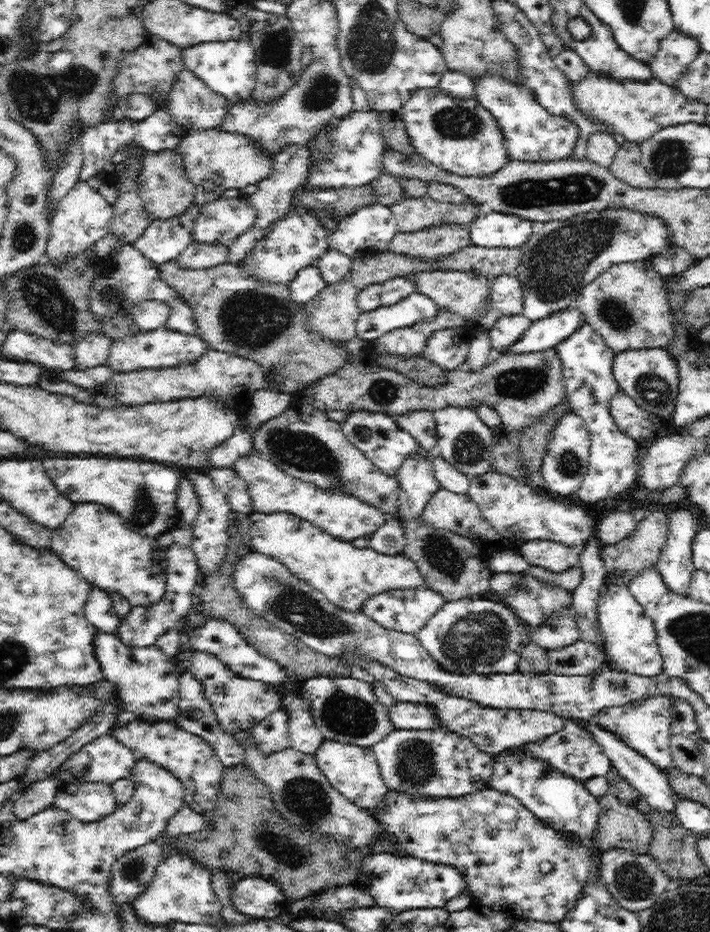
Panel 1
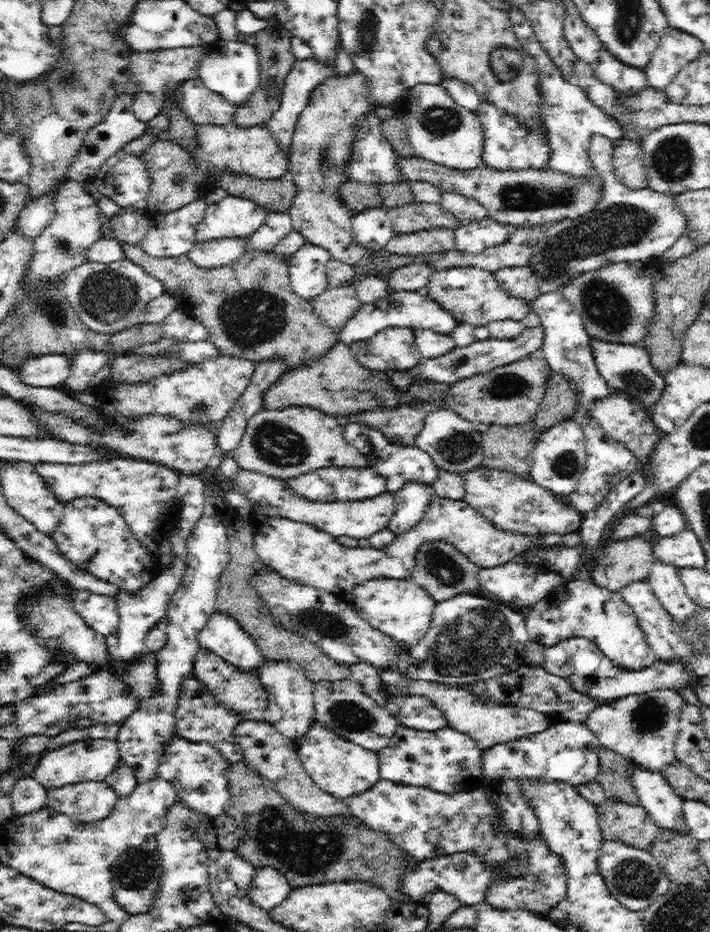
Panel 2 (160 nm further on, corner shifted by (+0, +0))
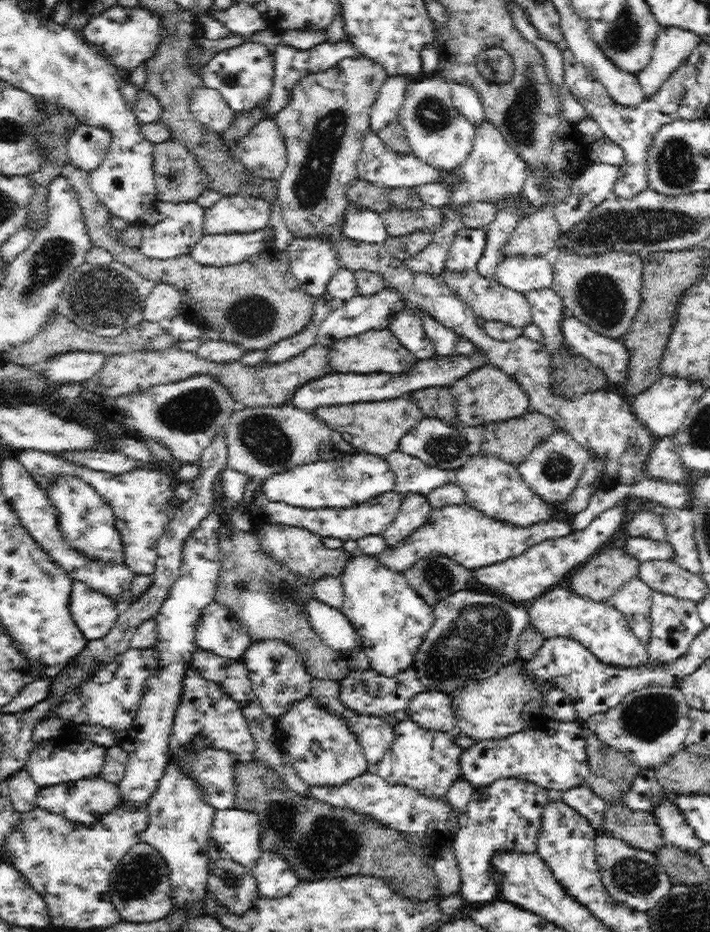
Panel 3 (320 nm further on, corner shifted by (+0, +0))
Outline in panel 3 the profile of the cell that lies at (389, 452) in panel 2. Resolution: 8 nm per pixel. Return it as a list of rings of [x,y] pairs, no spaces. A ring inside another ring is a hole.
[[[397,449],[384,460],[389,462],[390,469],[396,475],[394,492],[405,495],[408,492],[428,496],[429,492],[452,481],[448,478],[448,471],[435,466],[428,466],[410,454],[404,454]]]

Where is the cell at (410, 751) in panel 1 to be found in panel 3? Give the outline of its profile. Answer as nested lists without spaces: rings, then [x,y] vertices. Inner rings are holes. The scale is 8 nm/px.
[[[410,719],[396,722],[394,728],[395,740],[392,747],[384,754],[380,762],[370,768],[369,773],[384,778],[384,781],[392,784],[392,786],[411,787],[414,791],[420,792],[420,795],[430,796],[431,798],[445,796],[456,780],[463,779],[463,767],[459,765],[459,761],[463,757],[464,750],[454,744],[453,733],[427,730],[416,725],[416,722]]]

